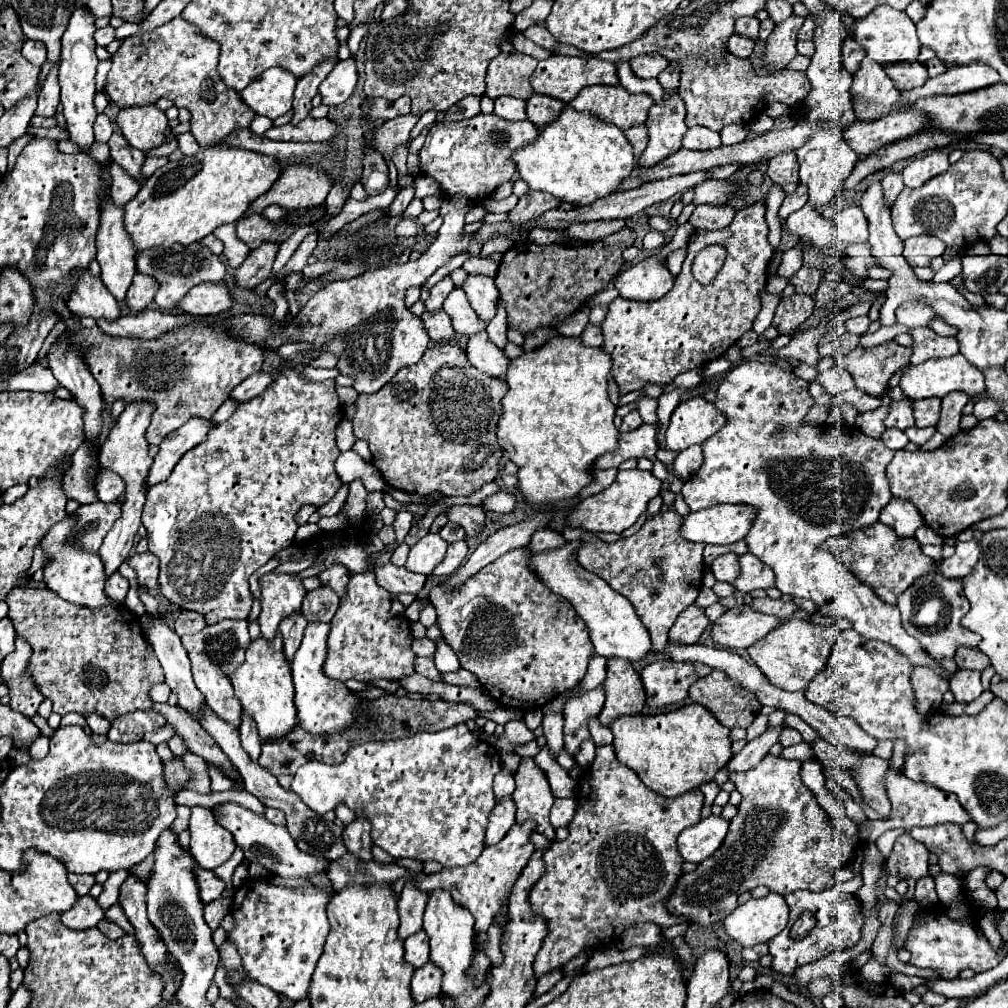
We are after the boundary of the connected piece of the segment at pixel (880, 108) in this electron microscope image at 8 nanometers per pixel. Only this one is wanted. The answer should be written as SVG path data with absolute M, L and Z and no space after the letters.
M865 59L853 75L851 95L857 121L883 119L899 99L899 91L893 87L893 81L885 75L885 69L879 63L873 63L873 59Z

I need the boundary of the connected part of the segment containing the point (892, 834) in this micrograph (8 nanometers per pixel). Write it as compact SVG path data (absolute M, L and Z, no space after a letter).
M891 829L891 831L885 831L885 833L877 839L877 849L883 853L883 857L887 857L887 855L891 853L895 839L897 839L899 835L903 835L903 833L905 833L905 831L901 831L901 829Z

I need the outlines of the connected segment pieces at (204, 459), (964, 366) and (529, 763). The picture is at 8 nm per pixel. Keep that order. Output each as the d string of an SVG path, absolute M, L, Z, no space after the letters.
M287 367L259 397L239 405L227 421L215 425L207 441L191 449L165 483L149 489L143 525L147 527L149 551L159 557L159 591L169 603L201 613L207 625L249 617L249 577L279 551L293 545L295 513L303 505L321 507L341 487L333 467L341 453L335 443L335 429L341 419L335 381L309 381Z
M957 353L957 355L945 357L945 359L929 359L919 365L907 365L901 373L899 387L905 393L905 397L909 397L911 401L927 399L927 397L941 399L951 391L963 391L967 395L977 395L985 389L985 379L983 379L983 373L977 371L977 367L973 367L961 353Z
M531 757L521 759L521 765L515 773L515 791L513 801L517 805L517 823L525 823L527 819L535 821L535 831L545 835L549 841L555 839L555 829L549 823L549 809L555 801L549 791L549 781L541 771L537 771Z

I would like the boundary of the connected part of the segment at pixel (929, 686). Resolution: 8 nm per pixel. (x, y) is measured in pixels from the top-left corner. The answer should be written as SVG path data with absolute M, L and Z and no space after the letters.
M917 667L913 669L911 677L915 695L917 695L917 709L921 713L925 711L937 711L943 701L943 693L949 691L949 681L933 673L929 667Z

